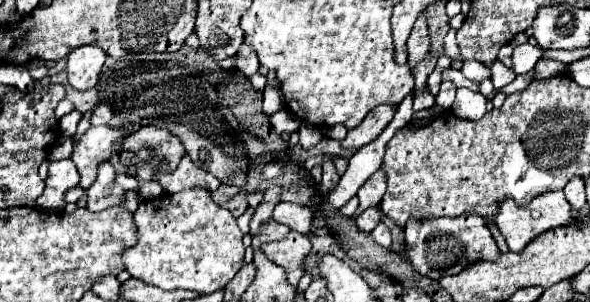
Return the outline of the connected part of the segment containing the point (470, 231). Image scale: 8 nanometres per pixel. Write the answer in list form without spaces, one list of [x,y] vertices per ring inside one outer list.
[[[465,215],[457,219],[441,217],[433,221],[409,221],[409,225],[405,225],[405,255],[419,275],[437,281],[445,275],[457,275],[479,261],[497,261],[501,251],[485,221],[477,215]]]

